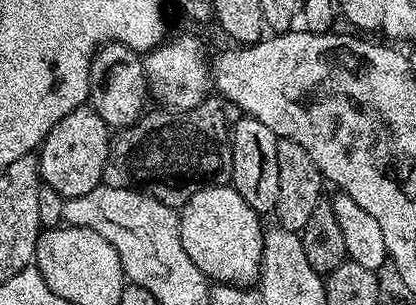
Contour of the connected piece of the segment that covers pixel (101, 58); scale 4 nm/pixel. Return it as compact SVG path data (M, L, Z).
M119 42L109 43L97 51L90 61L90 80L88 83L88 105L95 110L111 128L125 128L134 125L143 117L147 109L148 85L142 58L133 50Z

